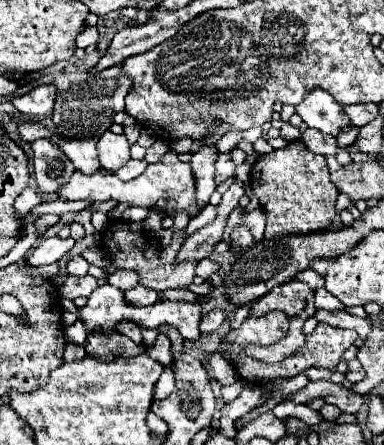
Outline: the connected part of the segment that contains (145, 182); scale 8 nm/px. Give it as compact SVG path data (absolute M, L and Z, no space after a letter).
M169 151L159 163L153 163L145 169L145 175L133 179L133 181L121 181L115 173L93 173L83 175L81 171L75 171L71 179L57 191L61 199L93 199L95 203L101 201L117 201L117 203L131 203L133 207L153 209L153 211L165 211L165 213L177 213L187 209L191 215L197 211L195 203L195 177L191 171L191 163L181 163L179 155L175 151Z

